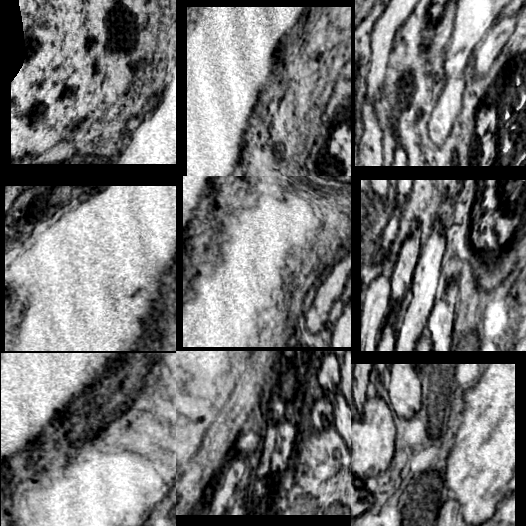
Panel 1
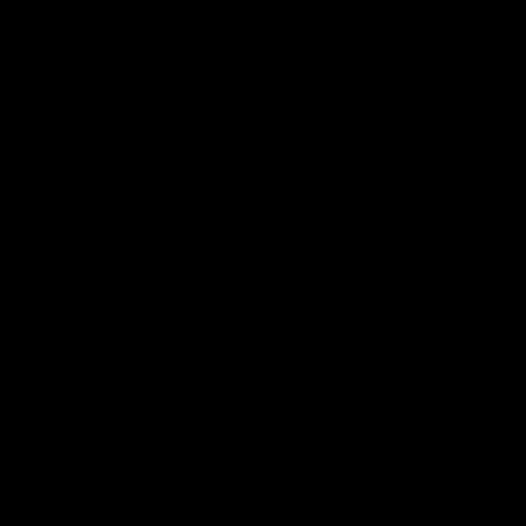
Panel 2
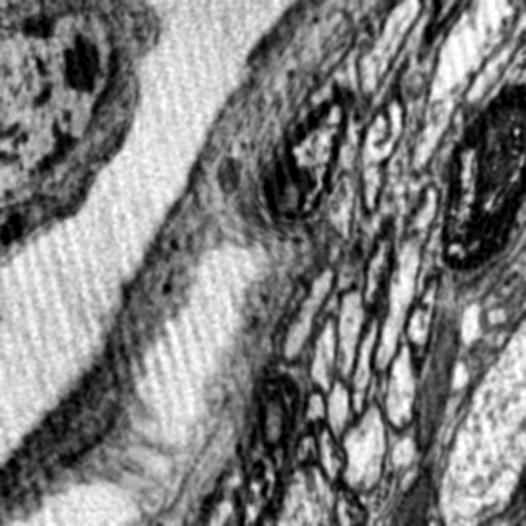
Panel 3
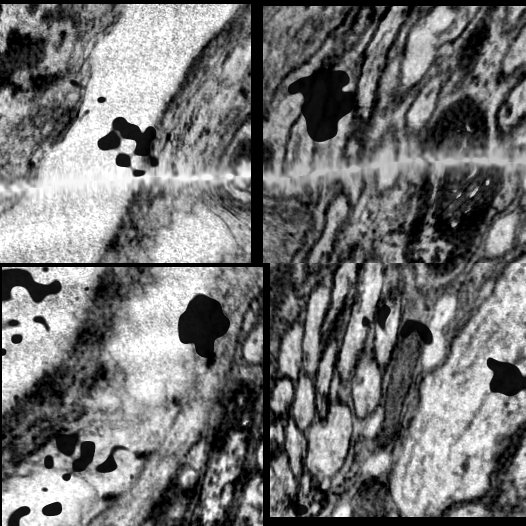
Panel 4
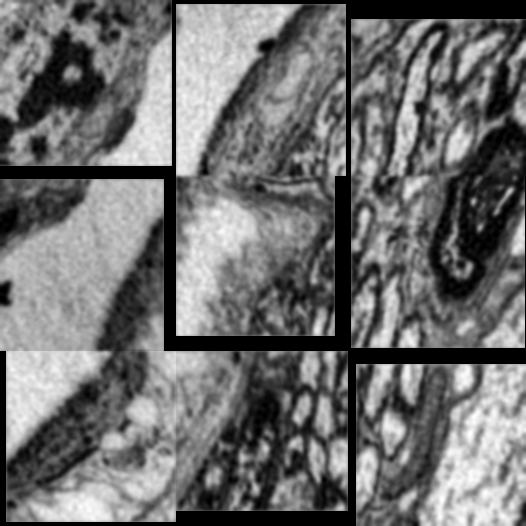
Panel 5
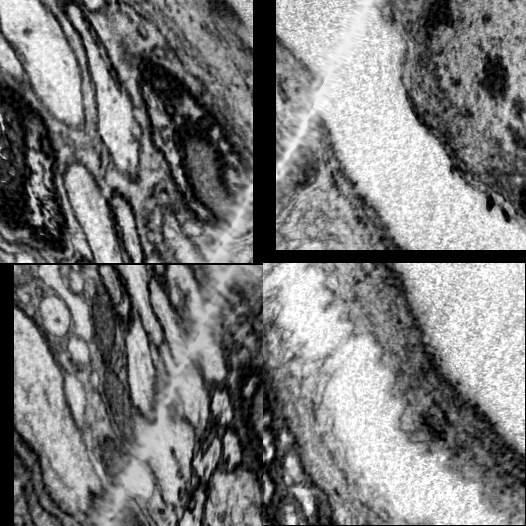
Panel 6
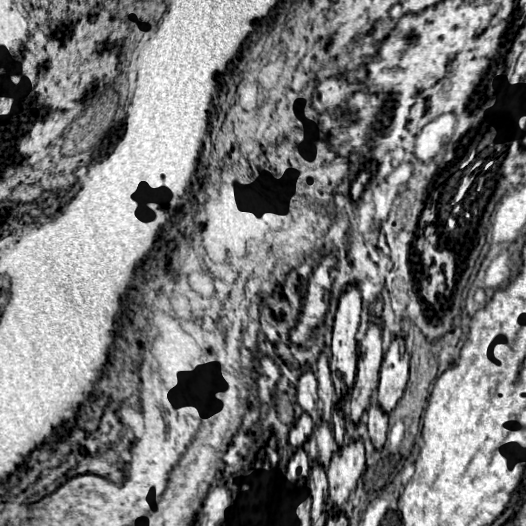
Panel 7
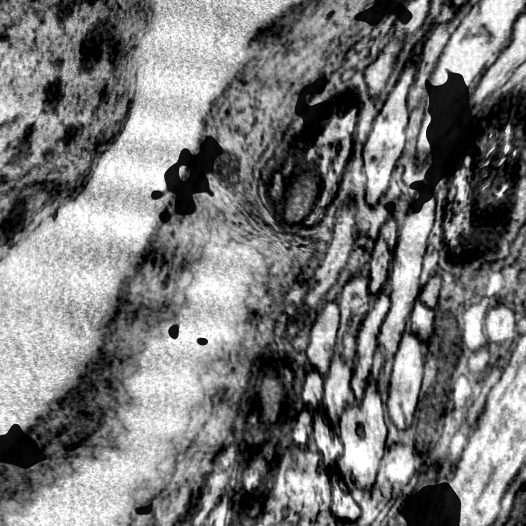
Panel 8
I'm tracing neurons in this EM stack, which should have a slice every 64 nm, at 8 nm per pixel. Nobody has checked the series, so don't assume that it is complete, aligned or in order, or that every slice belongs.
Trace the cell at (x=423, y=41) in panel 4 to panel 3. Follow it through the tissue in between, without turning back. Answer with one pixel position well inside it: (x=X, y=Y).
(x=486, y=24)

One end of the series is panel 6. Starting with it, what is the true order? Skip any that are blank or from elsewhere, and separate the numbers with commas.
6, 8, 3, 1, 4, 5, 7

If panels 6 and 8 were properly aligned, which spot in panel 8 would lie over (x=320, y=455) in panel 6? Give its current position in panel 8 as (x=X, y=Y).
(x=201, y=442)

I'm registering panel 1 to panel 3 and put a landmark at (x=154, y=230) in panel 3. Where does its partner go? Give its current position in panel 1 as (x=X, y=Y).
(x=193, y=193)

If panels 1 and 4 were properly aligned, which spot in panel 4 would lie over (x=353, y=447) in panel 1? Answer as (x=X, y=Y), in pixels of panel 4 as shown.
(x=313, y=442)

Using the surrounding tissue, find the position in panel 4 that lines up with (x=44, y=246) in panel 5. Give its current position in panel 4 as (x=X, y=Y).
(x=14, y=230)

